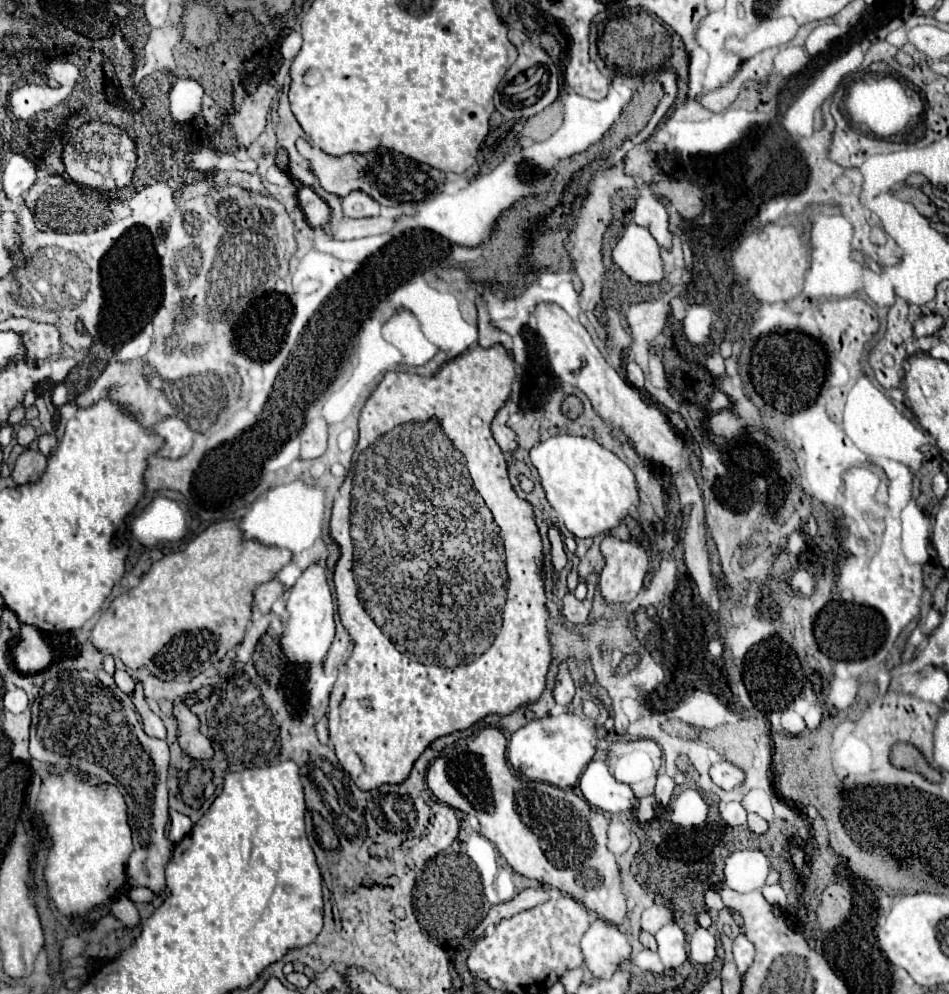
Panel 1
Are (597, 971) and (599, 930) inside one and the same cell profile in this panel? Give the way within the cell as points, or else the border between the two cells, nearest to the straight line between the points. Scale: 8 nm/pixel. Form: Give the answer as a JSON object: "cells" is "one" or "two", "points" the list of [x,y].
{"cells":"one","points":[[598,951]]}

